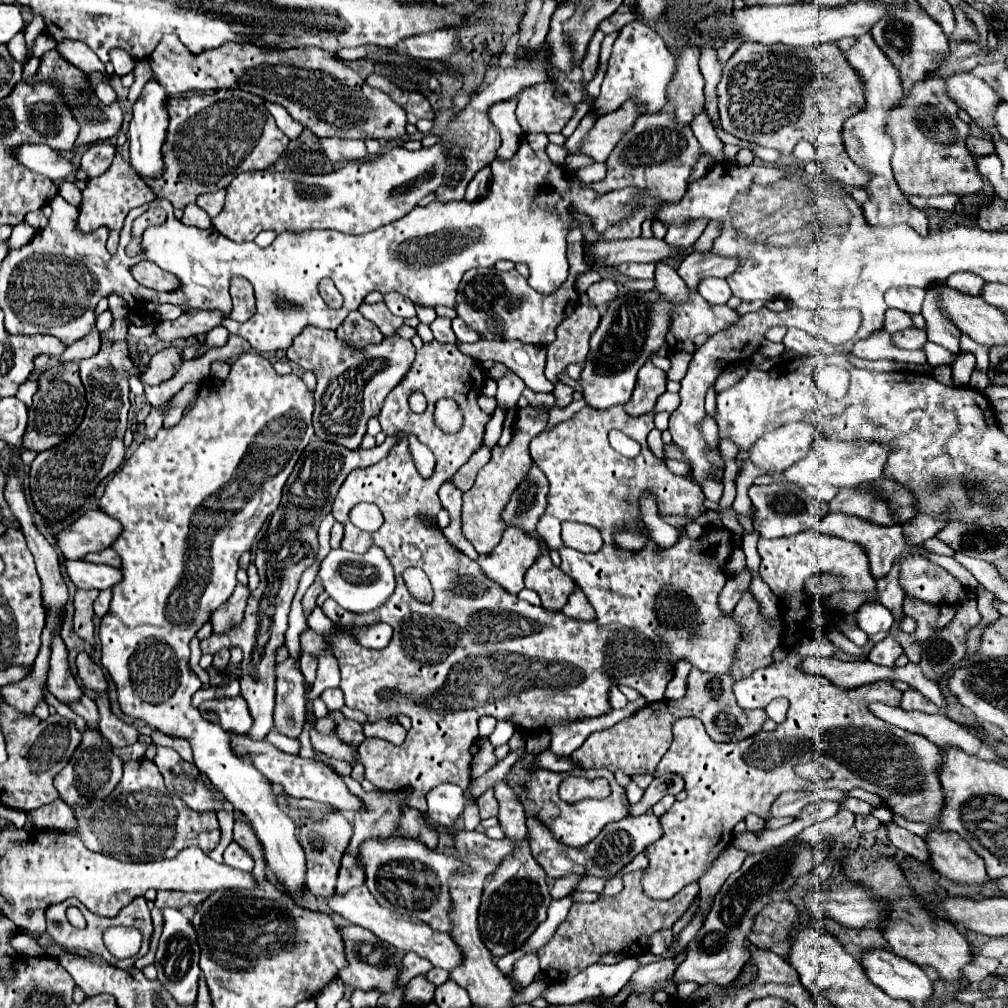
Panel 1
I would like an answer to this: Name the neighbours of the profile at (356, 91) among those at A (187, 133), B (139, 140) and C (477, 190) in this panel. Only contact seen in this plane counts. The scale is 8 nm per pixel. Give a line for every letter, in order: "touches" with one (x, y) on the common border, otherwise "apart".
A: touches (234, 88)
B: touches (162, 87)
C: apart

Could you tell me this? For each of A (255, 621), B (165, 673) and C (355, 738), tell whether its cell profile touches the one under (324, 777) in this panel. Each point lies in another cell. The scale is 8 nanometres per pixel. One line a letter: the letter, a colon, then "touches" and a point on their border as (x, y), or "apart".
A: touches (254, 739)
B: touches (250, 758)
C: apart

